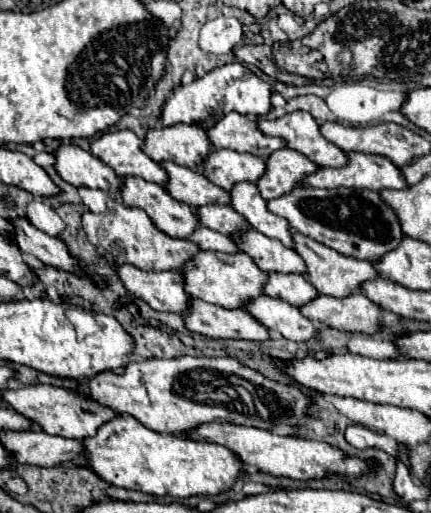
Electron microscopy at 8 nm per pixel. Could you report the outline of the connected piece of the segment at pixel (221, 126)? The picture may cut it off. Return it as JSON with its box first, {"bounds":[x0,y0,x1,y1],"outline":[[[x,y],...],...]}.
{"bounds":[207,112,283,156],"outline":[[[237,112],[225,114],[221,120],[217,120],[215,126],[207,128],[209,142],[219,148],[229,148],[235,152],[249,152],[253,156],[269,156],[273,150],[283,148],[283,140],[263,136],[257,130],[257,124],[249,120],[247,116],[241,116]]]}

